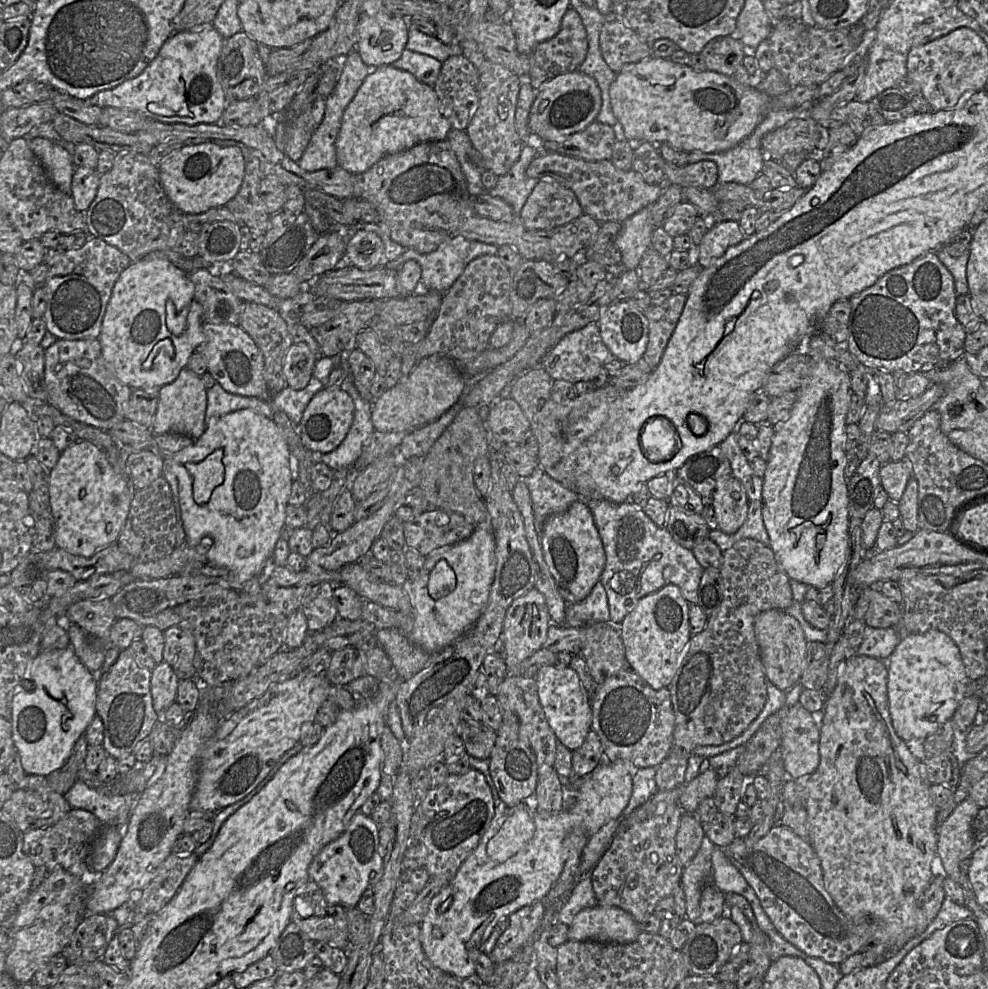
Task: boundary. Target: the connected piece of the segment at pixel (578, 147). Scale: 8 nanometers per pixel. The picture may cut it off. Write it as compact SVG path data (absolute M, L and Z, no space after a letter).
M595 120L563 142L544 141L543 149L589 162L611 161L615 141L614 128Z

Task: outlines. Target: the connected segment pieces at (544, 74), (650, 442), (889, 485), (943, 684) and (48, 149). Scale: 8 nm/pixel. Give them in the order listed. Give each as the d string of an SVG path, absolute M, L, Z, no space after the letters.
M569 8L564 14L559 32L549 40L539 43L530 54L528 81L537 90L545 82L565 73L575 71L583 63L588 52L586 29L580 15Z
M663 416L646 424L642 435L642 451L653 463L671 460L680 450L681 441L671 421Z
M907 459L889 461L880 468L880 486L887 493L889 500L898 503L912 476L912 468Z
M929 629L924 633L910 633L902 638L887 660L887 694L893 727L906 743L923 742L943 723L952 719L961 701L970 692L971 681L967 676L960 650L946 633Z
M43 137L30 139L29 145L51 182L62 192L71 195L75 170L72 154L58 143Z

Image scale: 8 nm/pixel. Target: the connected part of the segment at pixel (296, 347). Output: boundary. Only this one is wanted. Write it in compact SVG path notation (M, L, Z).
M292 343L283 362L283 375L287 386L304 389L313 375L317 357L304 343Z

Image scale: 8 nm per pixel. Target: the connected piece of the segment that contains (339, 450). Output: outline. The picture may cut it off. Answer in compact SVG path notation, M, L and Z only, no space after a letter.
M350 373L340 386L350 394L355 403L355 415L351 428L343 442L335 450L323 455L317 455L321 462L334 471L341 468L352 468L376 430L372 423L372 403L361 397L354 381Z

